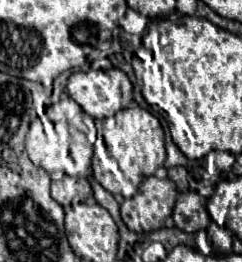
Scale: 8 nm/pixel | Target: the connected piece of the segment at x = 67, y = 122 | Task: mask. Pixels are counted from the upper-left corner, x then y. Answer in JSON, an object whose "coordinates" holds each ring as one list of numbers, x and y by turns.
{"coordinates":[[28,81,32,93,34,110,39,119,30,123,30,131,26,135,26,151,30,161,36,167,52,171,62,171,66,175,82,175,90,169,92,159,92,145,97,138,94,119,86,114,83,109,69,96,63,96,58,106,45,107,45,89,39,82]]}

